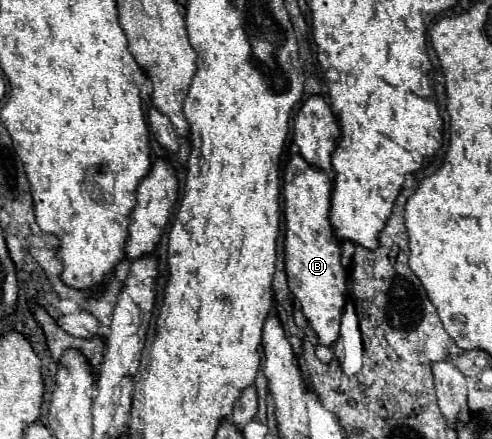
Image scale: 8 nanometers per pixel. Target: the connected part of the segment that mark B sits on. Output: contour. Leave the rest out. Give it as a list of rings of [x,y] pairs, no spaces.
[[[294,155],[284,173],[284,219],[286,219],[286,241],[284,241],[284,265],[288,287],[297,301],[308,323],[314,327],[320,343],[332,345],[338,339],[340,319],[348,295],[346,271],[341,263],[340,241],[332,233],[328,219],[330,213],[332,181],[326,171],[316,169]]]

